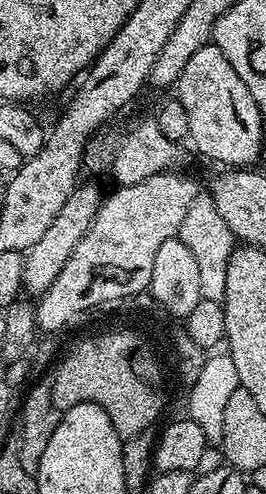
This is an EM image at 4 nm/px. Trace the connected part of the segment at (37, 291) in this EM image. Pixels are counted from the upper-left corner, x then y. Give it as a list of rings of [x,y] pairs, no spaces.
[[[85,184],[78,185],[77,189],[71,192],[71,196],[67,196],[67,204],[63,204],[63,208],[59,208],[59,216],[51,220],[51,228],[43,232],[43,237],[30,250],[24,251],[23,290],[26,295],[40,296],[47,292],[47,288],[51,288],[51,284],[55,284],[55,276],[63,272],[63,264],[67,264],[75,244],[79,244],[87,228],[91,228],[102,201],[103,190]]]

